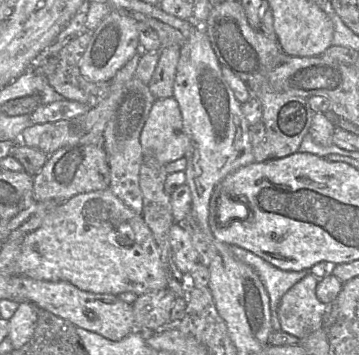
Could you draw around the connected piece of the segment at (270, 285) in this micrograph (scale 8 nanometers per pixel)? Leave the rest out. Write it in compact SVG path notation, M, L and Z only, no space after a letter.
M230 246L231 252L258 274L270 298L271 324L274 331L281 331L278 307L282 296L298 281L310 273L309 270L284 271L254 253L238 246Z

